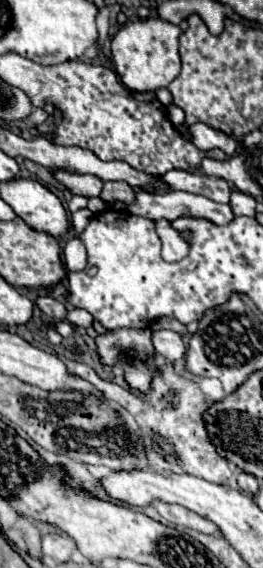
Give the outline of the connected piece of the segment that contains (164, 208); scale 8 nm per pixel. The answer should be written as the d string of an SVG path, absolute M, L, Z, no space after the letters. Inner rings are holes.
M138 190L136 194L136 204L118 204L116 208L132 212L136 216L144 216L150 220L166 218L166 220L176 220L176 218L200 218L200 220L210 220L212 224L226 226L234 220L234 212L228 204L218 204L208 200L206 196L200 194L190 194L190 192L146 192Z

